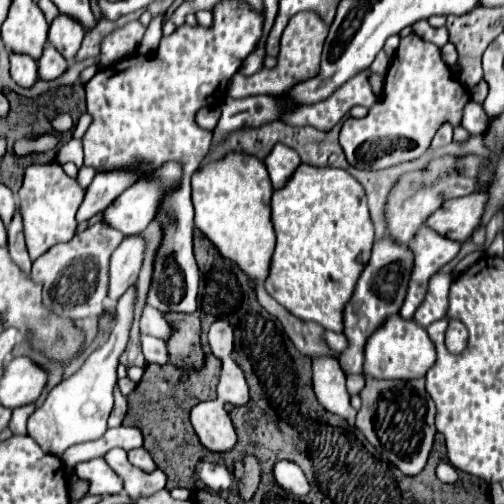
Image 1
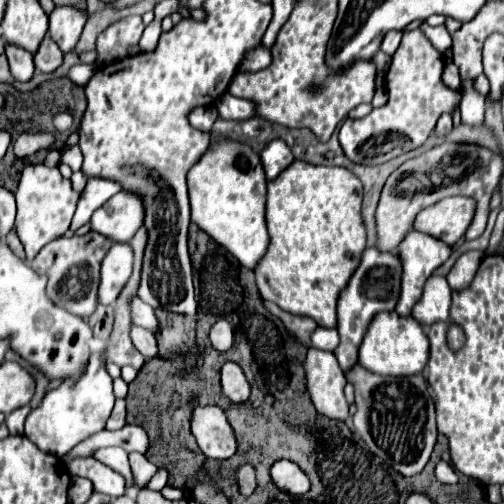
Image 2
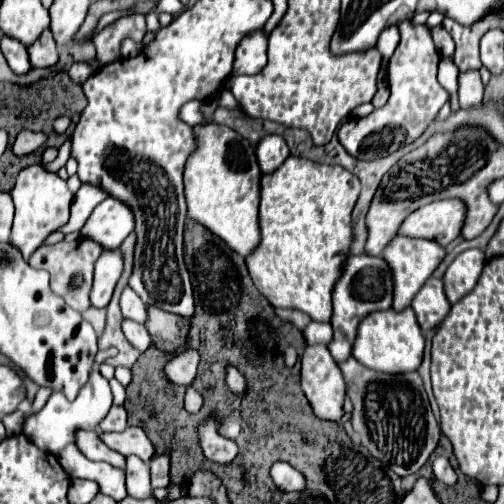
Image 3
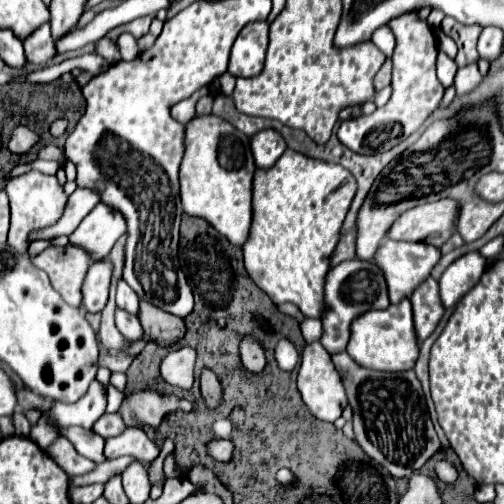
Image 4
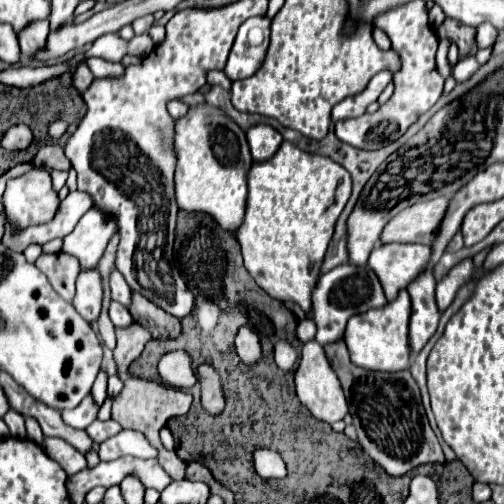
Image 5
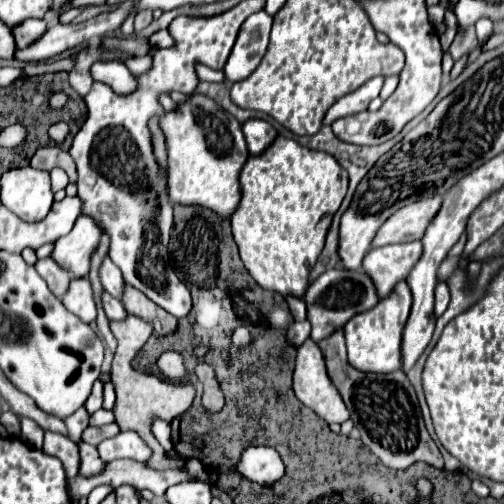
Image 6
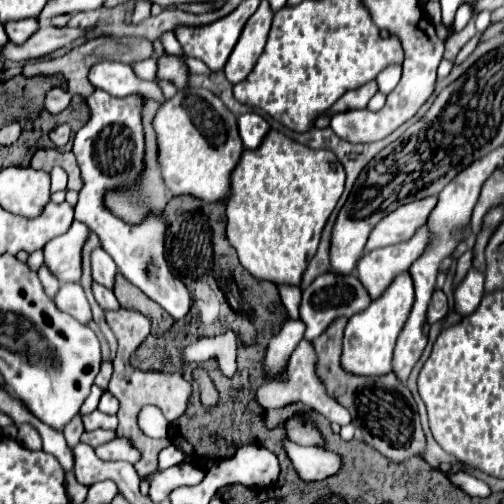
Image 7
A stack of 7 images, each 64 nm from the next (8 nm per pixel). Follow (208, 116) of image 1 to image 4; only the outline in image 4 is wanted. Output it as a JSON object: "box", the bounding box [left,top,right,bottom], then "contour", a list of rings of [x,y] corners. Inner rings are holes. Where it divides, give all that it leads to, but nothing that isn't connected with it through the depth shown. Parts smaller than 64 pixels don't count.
{"box":[172,85,211,124],"contour":[[[208,85],[198,92],[195,92],[190,98],[186,98],[186,100],[182,100],[182,102],[178,102],[174,108],[172,108],[172,116],[178,120],[178,122],[182,122],[182,124],[188,124],[194,116],[196,116],[196,102],[203,95],[211,94],[211,85]]]}

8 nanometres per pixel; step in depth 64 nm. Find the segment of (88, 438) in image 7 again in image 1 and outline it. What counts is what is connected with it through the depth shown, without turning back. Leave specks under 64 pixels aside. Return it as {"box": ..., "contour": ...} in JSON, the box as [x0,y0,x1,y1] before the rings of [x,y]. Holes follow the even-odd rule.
{"box":[108,386,126,428],"contour":[[[114,386],[114,408],[108,418],[108,428],[116,428],[122,424],[122,418],[126,414],[126,398],[120,394],[120,388]]]}

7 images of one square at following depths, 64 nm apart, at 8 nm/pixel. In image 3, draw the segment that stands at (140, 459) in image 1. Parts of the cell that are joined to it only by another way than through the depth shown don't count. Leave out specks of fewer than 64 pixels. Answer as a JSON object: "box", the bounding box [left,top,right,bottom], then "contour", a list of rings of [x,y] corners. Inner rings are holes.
{"box":[126,456,152,498],"contour":[[[128,456],[126,458],[126,490],[134,498],[150,498],[152,488],[150,488],[150,466],[140,460],[138,456]]]}

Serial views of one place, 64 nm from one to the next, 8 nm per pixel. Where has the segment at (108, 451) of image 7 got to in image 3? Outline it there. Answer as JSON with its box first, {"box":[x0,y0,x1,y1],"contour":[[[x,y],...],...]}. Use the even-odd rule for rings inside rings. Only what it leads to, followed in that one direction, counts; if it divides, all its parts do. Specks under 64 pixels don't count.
{"box":[100,426,152,462],"contour":[[[128,426],[124,432],[100,432],[100,440],[112,448],[118,450],[124,456],[136,454],[140,456],[144,462],[148,462],[152,458],[152,442],[148,440],[146,432],[138,426]]]}

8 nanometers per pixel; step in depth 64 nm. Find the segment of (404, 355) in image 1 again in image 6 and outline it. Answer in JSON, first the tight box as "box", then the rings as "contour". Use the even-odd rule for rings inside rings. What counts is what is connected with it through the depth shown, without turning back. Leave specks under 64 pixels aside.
{"box":[346,282,410,374],"contour":[[[400,282],[388,298],[382,298],[376,308],[356,314],[346,324],[346,346],[348,346],[348,362],[362,372],[388,374],[402,368],[402,332],[410,314],[410,288],[406,282]]]}

